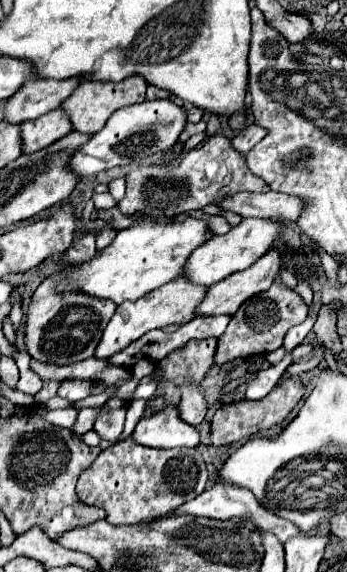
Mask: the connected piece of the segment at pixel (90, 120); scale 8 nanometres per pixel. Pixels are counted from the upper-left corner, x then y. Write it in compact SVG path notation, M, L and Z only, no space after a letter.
M139 75L123 79L121 83L79 83L77 89L61 103L59 109L63 109L65 115L69 117L73 131L93 135L101 131L101 127L105 125L105 121L109 119L113 111L127 107L127 105L141 103L145 99L145 89L147 89L147 83Z

